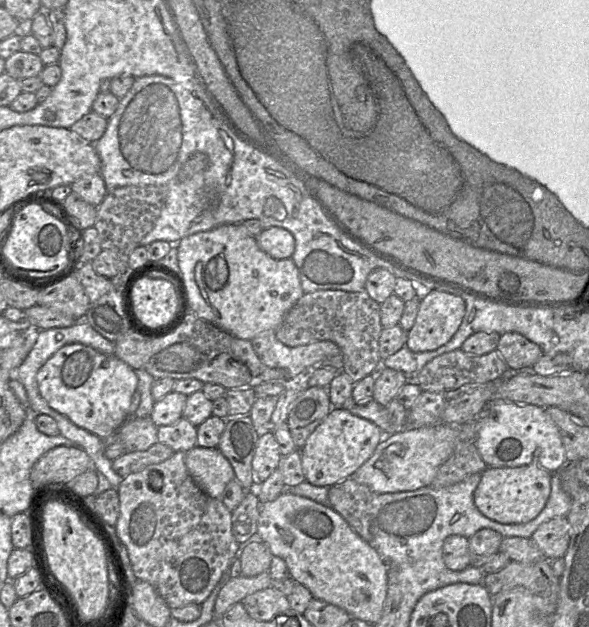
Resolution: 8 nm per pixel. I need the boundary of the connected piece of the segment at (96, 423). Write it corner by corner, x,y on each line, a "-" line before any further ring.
74,343
61,347
41,366
37,384
41,396
52,409
101,439
110,439
129,418
138,377
135,370
115,354
104,354

